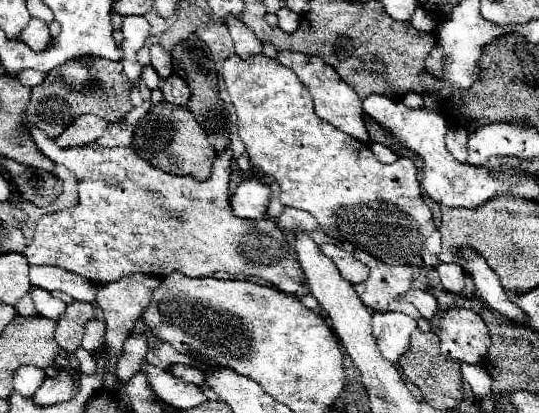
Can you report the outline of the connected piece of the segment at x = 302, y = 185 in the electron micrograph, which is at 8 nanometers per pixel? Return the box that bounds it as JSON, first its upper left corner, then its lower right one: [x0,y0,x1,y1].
[223,53,441,265]

